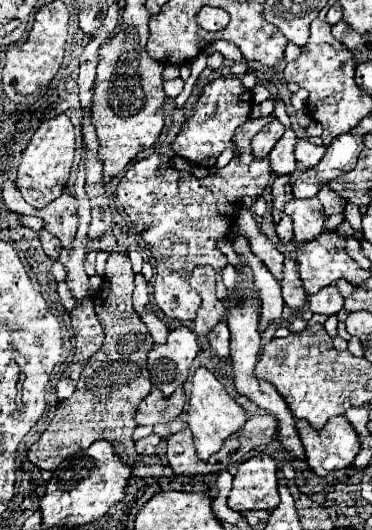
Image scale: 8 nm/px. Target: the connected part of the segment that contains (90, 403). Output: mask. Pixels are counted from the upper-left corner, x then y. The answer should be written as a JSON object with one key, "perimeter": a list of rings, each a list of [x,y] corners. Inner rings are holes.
{"perimeter":[[[109,254],[103,288],[95,296],[95,314],[105,330],[105,342],[101,350],[85,364],[75,394],[59,402],[49,428],[27,450],[27,458],[41,470],[55,470],[67,456],[75,454],[77,450],[89,448],[95,440],[107,440],[113,444],[125,464],[143,466],[143,472],[149,470],[145,476],[173,478],[173,470],[161,464],[157,454],[151,454],[149,458],[137,458],[137,454],[133,454],[135,442],[131,436],[137,428],[133,418],[139,402],[153,388],[147,372],[147,354],[153,348],[153,340],[131,304],[133,278],[135,272],[131,270],[131,260],[125,254]]]}

